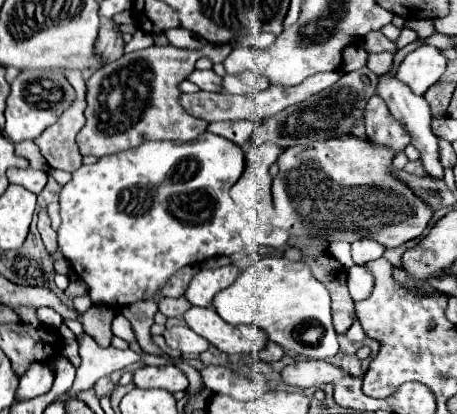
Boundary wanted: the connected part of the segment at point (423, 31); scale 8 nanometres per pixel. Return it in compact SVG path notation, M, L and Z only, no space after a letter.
M406 19L404 21L404 27L408 29L414 29L418 33L420 39L428 39L432 33L434 33L434 27L430 21L416 21L416 19Z

